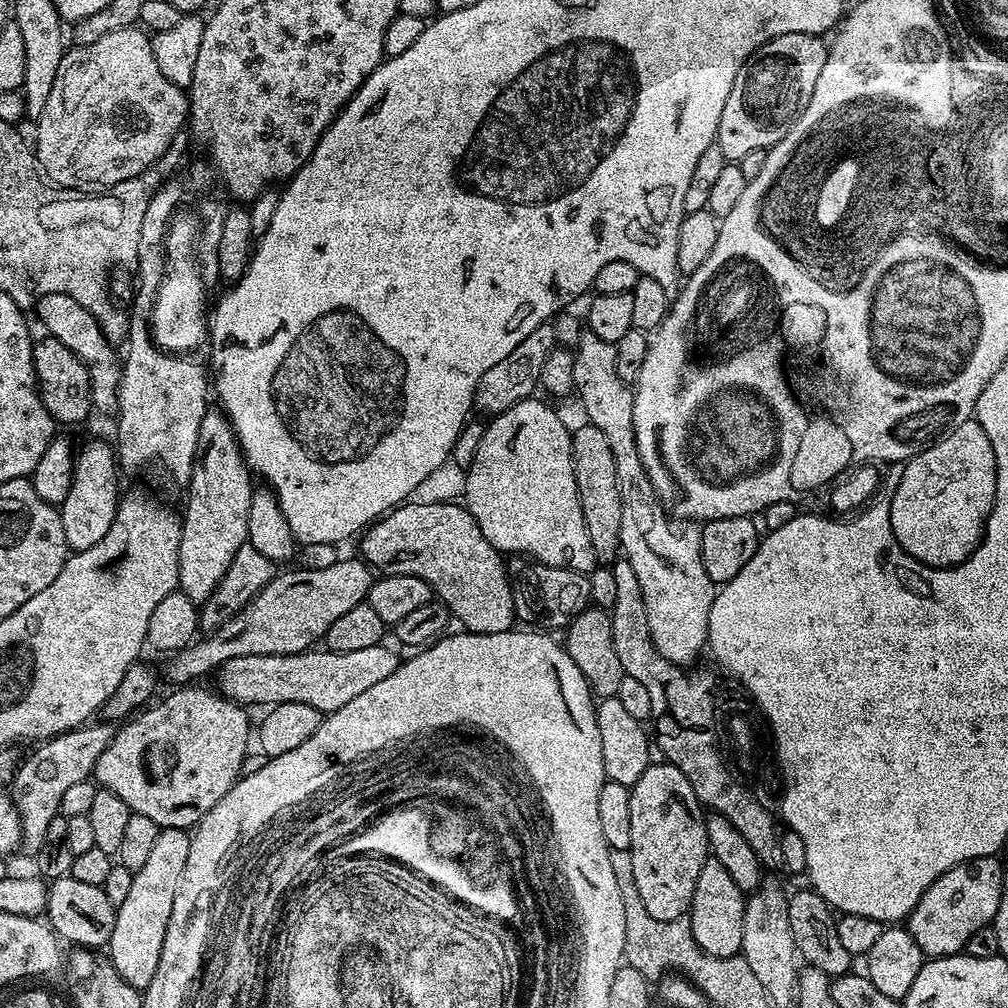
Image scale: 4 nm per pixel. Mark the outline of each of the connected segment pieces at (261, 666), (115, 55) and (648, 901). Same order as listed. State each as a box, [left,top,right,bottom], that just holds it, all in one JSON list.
[[218,643,402,714],[34,26,189,190],[630,762,710,922]]

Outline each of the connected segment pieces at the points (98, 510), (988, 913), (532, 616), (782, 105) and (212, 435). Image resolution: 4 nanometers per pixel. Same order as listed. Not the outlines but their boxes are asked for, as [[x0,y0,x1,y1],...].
[[58,440,122,552],[906,856,1006,957],[512,562,593,630],[715,34,829,162],[178,410,254,606]]

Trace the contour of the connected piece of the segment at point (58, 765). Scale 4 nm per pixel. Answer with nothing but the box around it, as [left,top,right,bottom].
[14,722,114,854]

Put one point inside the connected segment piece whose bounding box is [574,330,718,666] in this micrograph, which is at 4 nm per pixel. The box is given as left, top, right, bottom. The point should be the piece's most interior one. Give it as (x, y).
(665, 553)

